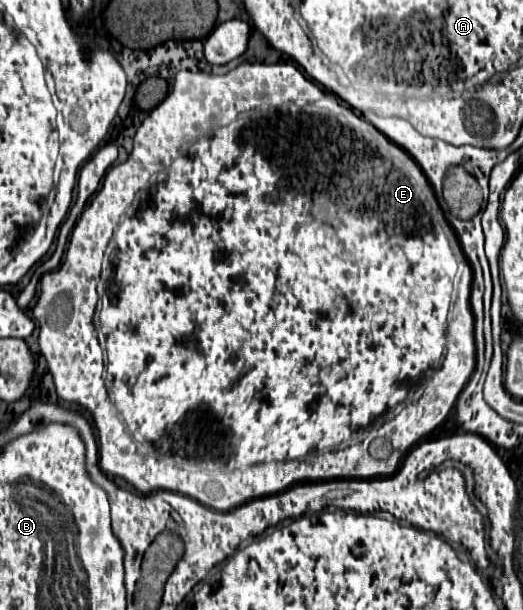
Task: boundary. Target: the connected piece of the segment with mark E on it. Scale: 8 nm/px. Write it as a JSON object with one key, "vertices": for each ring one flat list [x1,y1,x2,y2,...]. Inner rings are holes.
{"vertices":[[239,64,237,68,229,70,223,76,215,76,215,74,200,69,177,72,173,81,173,88,167,94,167,98,139,126,139,130,133,138,133,152,129,154,129,158,123,164,111,166,107,170,103,184,101,184,101,190,97,192,97,196,93,196,87,210,77,220,77,226,71,234,69,248,67,248,67,254,65,254,61,268,45,274,41,278,41,296,33,308,33,318,39,324,39,350,47,360,47,366,49,366,49,372,55,380,55,388,57,388,59,398,87,408,93,416,95,428,99,432,99,466,101,466,101,470,107,476,125,478,129,484,133,484,143,494,149,494,155,490,171,490,171,492,191,496,191,498,199,500,201,504,215,508,215,510,221,510,221,512,237,508,237,506,241,506,249,500,255,500,255,498,277,494,277,492,281,492,293,484,337,480,339,476,351,476,351,478,355,478,355,476,357,478,359,476,361,478,391,476,399,468,399,462,405,456,405,452,417,440,421,440,425,434,429,434,435,426,439,426,447,418,447,414,453,408,461,388,467,384,467,380,475,368,475,344,471,344,471,350,463,350,463,346,459,346,457,350,445,354,445,350,447,350,447,318,451,318,451,302,455,302,457,290,471,290,473,270,454,230,441,212,435,194,430,190,431,186,429,186,420,166,401,146,393,144,373,124,369,124,362,116,357,116,351,107,339,104,335,94,329,94,329,92,321,90,317,84,313,84,311,80,307,80,293,64],[181,144,191,144,191,146,187,146,187,150,179,150],[137,348,141,348,141,350,145,348,145,354,139,354],[195,454,199,458,201,456,217,456,215,458,217,464,195,464,193,462]]}

